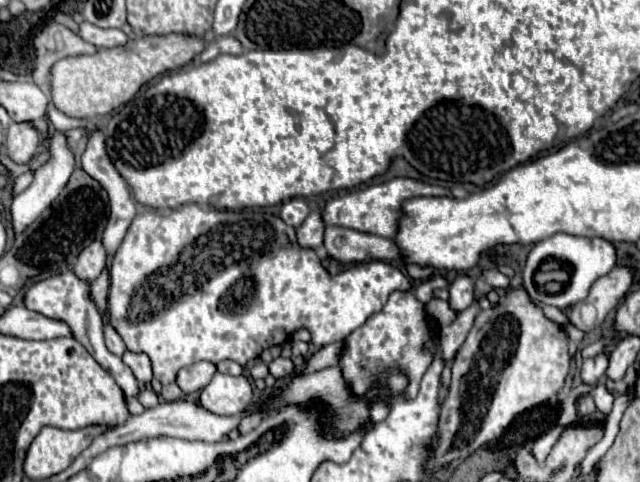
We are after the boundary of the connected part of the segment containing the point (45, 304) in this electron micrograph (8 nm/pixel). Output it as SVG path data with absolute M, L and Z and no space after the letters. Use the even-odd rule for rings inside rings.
M67 268L51 278L45 278L45 280L39 280L35 284L31 284L27 290L25 290L25 300L29 310L33 312L39 312L51 320L61 320L69 326L73 338L115 378L115 382L121 386L121 390L125 392L125 396L137 396L139 388L137 388L137 380L133 376L133 372L123 364L123 360L115 354L111 354L105 346L105 340L103 340L103 328L105 328L105 322L103 322L103 312L97 308L97 304L93 302L91 298L91 284L87 280L81 280L73 268Z

